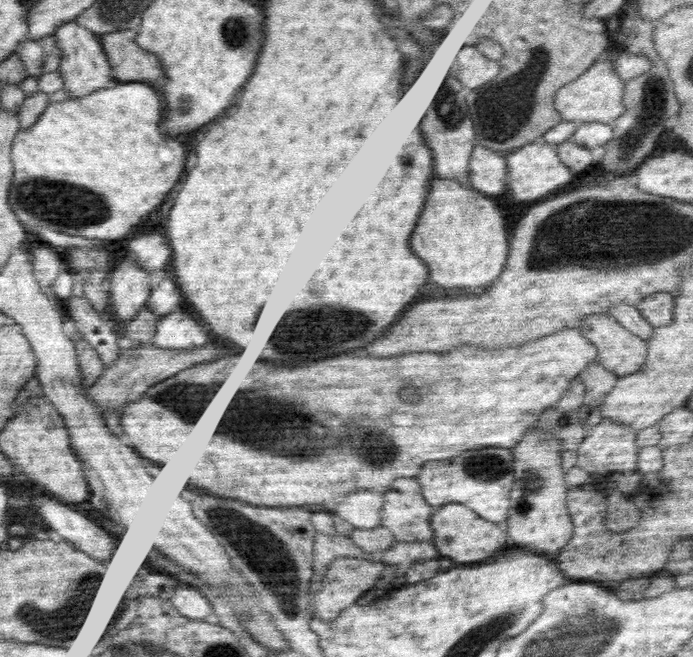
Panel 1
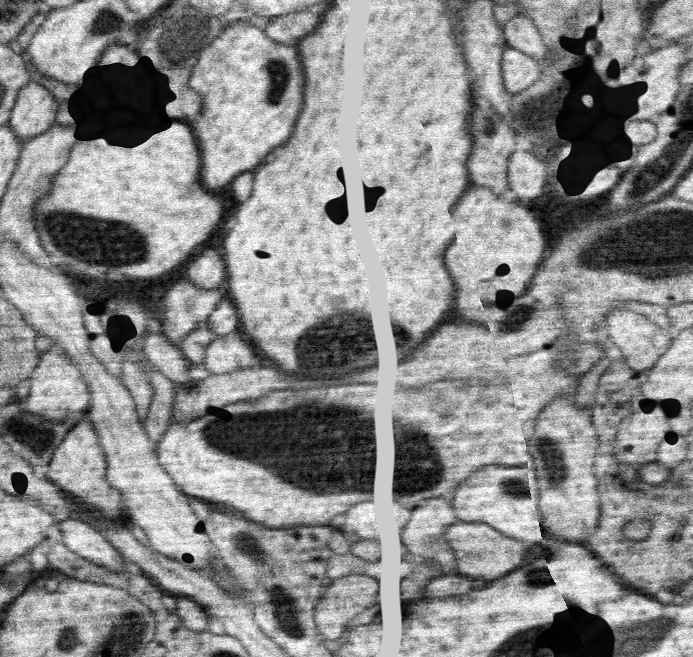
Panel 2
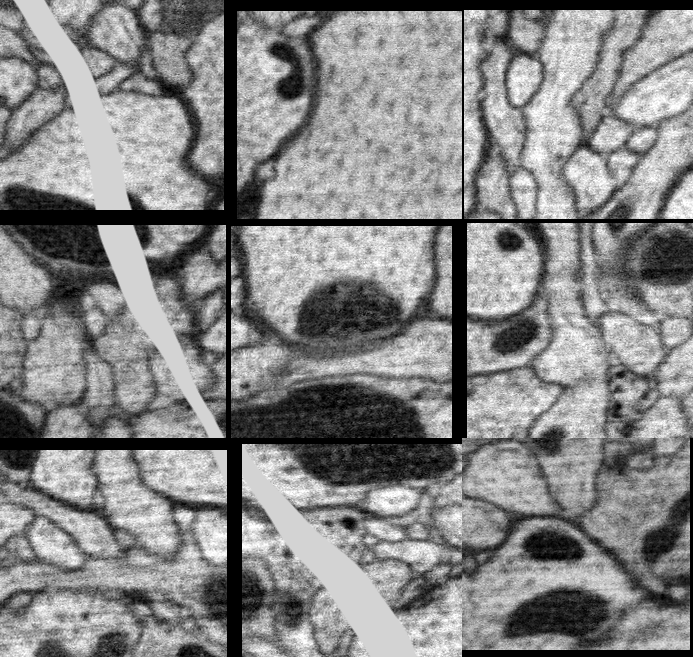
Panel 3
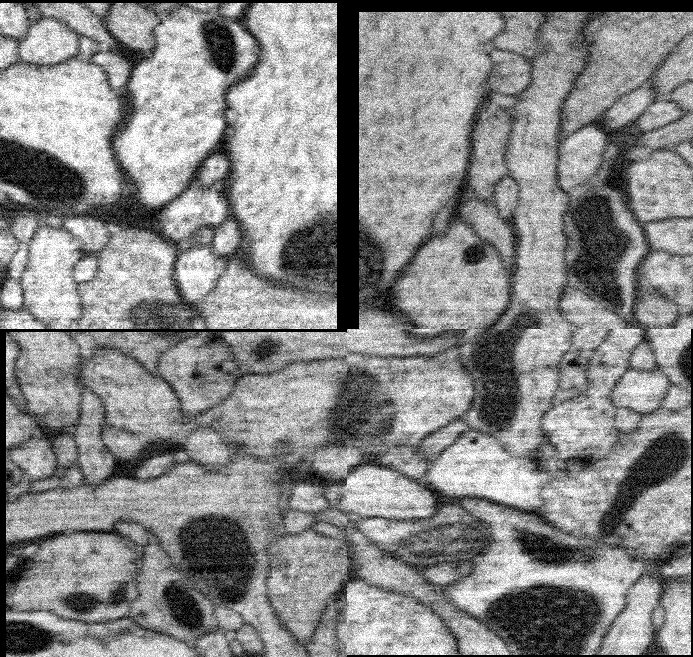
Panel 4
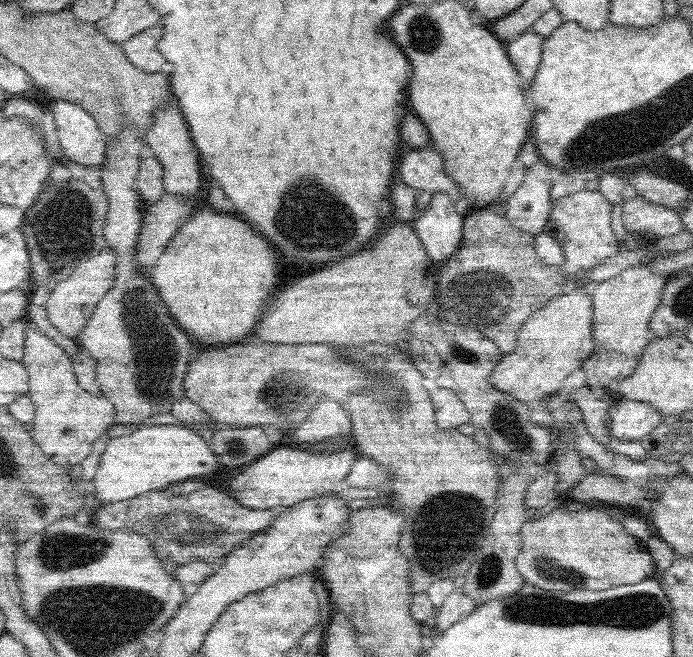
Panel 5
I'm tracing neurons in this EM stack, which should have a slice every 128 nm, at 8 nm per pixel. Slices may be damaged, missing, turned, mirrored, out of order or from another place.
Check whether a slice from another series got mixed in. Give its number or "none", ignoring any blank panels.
none

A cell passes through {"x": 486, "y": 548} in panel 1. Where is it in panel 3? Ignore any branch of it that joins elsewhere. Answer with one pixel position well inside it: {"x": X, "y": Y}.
{"x": 473, "y": 522}

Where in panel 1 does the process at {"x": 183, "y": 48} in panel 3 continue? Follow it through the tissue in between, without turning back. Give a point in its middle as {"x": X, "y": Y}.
{"x": 129, "y": 62}

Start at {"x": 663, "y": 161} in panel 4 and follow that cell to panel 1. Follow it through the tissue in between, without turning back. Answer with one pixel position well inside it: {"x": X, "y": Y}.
{"x": 682, "y": 177}

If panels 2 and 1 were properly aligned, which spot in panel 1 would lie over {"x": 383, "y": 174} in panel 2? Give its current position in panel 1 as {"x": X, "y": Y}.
{"x": 320, "y": 135}

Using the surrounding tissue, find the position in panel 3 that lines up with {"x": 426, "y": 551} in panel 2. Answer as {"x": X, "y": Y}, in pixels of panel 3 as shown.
{"x": 441, "y": 537}

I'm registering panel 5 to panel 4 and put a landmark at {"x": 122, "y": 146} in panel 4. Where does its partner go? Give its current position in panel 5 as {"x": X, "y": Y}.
{"x": 513, "y": 124}

